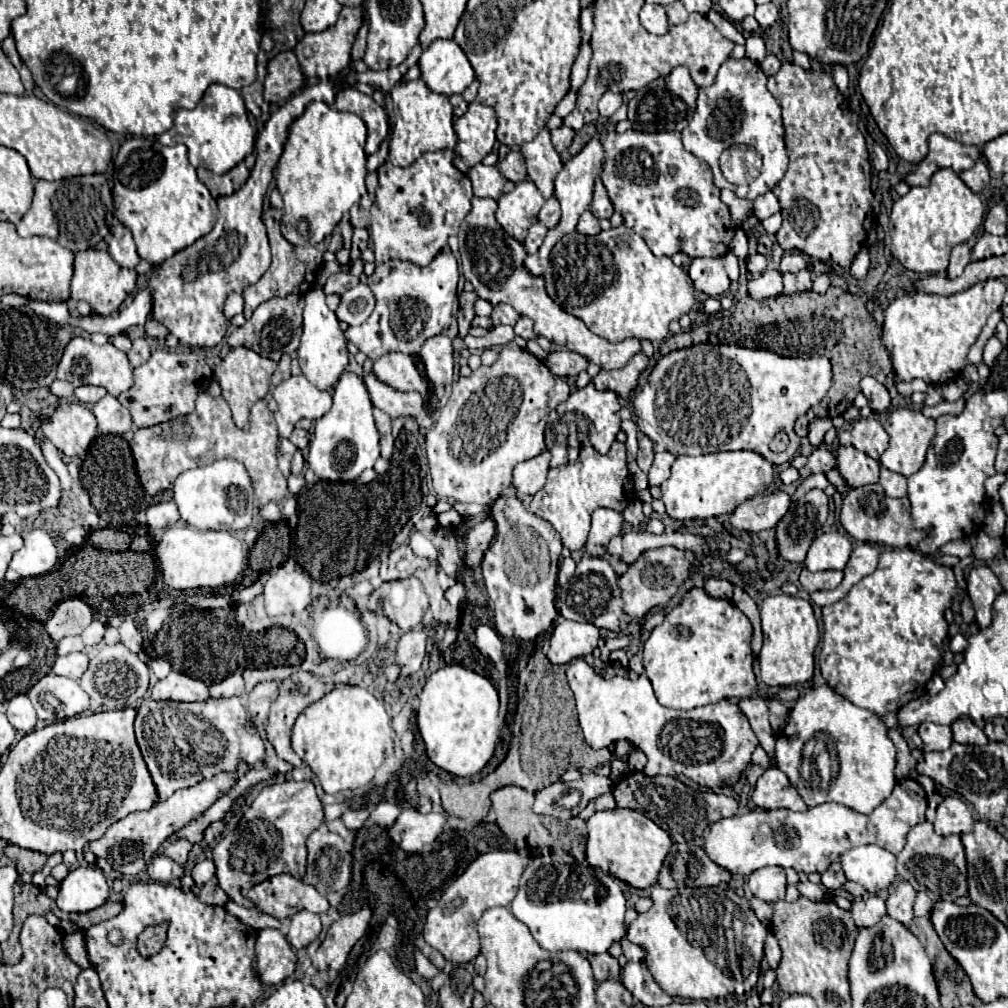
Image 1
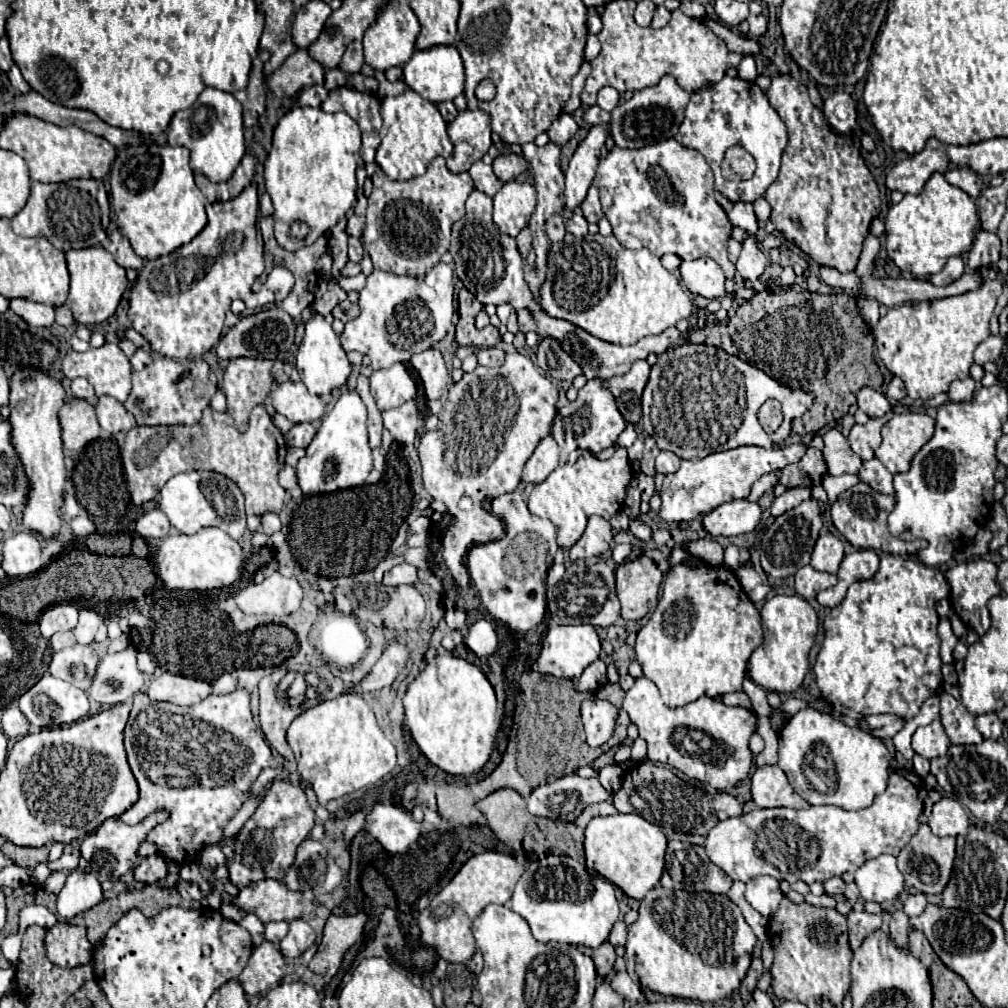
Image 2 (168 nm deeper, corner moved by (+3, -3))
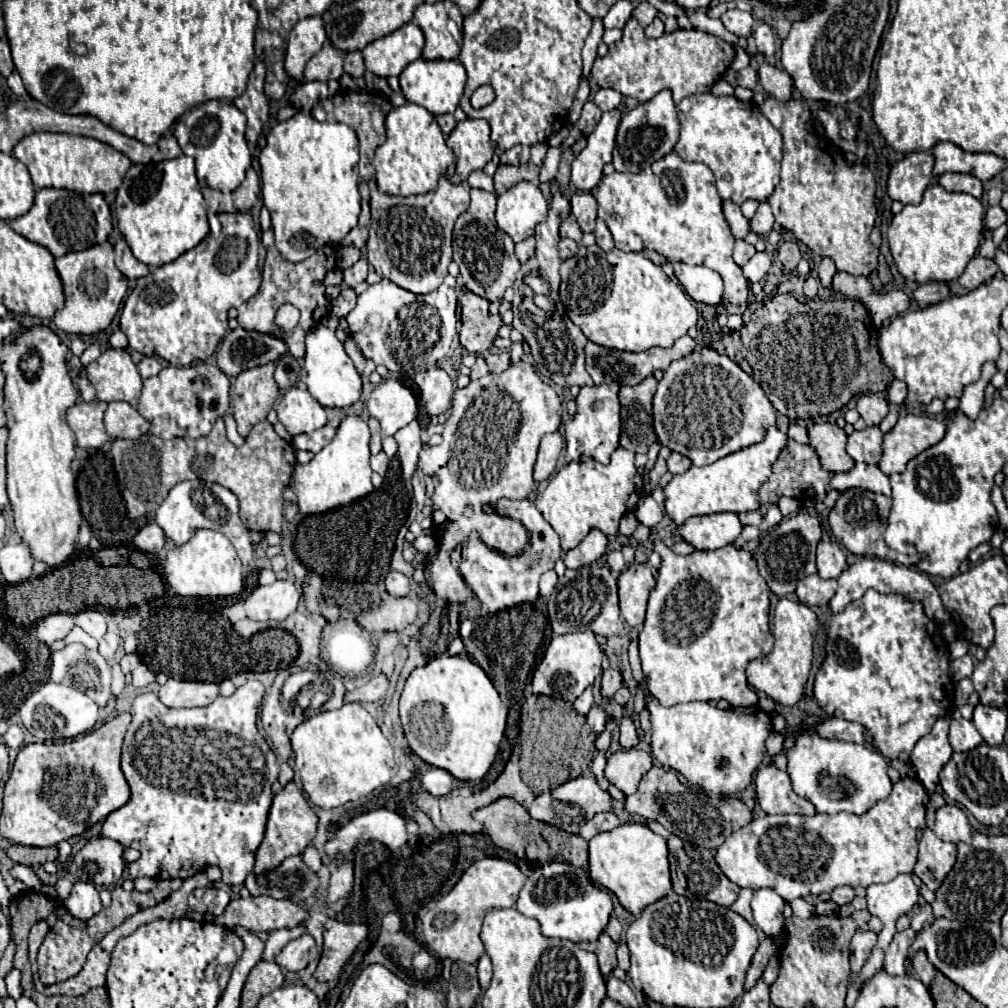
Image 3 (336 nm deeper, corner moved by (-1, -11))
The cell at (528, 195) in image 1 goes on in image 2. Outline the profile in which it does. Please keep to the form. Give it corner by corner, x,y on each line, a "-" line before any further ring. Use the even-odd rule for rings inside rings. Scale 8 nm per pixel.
504,183
493,197
493,221
502,233
516,237
528,223
536,207
536,191
530,183

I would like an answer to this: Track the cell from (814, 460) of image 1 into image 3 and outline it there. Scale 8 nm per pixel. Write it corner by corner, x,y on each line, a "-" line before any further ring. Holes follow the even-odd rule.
788,439
788,445
782,449
782,455
774,463
772,471
772,477
760,487
760,503
778,503
780,497
794,497
800,503
814,501
818,499
814,487
828,487
832,479
832,473
822,469
816,451
810,445
796,443
794,439

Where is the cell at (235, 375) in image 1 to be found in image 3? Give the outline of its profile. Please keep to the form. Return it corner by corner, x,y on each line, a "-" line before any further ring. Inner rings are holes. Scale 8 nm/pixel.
266,363
254,369
242,371
230,391
234,419
238,423
238,433
246,437
252,427
266,419
274,401
278,399
278,385
274,381
276,363

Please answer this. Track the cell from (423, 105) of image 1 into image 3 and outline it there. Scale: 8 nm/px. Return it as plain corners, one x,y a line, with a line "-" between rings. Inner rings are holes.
406,103
386,117
386,141
374,155
376,183
386,195
422,195
436,189
440,175
446,173
448,163
454,163
454,153
448,149
444,135
424,107

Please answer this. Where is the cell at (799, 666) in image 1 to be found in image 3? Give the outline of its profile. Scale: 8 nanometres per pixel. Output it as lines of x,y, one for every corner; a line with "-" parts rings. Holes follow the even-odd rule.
780,599
774,611
774,649
764,659
756,659
748,665
746,677
748,683
756,689
772,697
782,705
796,705
804,695
804,685
808,681
810,665
812,665
812,645
814,635
818,631
816,613
800,601

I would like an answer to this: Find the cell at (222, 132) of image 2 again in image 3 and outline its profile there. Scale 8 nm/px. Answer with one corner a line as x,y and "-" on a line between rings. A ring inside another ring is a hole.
206,101
176,121
174,137
178,139
182,151
194,157
196,177
202,187
232,193
242,183
246,169
252,163
252,154
244,139
246,125
246,115
232,103
224,101

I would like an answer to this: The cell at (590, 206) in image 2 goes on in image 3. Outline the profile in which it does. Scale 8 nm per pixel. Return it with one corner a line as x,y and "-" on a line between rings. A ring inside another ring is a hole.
574,193
570,205
572,205
572,215
582,227
582,233
592,233
596,221
596,209
598,209
592,193

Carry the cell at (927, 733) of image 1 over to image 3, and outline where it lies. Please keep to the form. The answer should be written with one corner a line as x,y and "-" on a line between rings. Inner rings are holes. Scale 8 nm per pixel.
950,717
938,719
932,731
914,745
910,755
910,763
916,767
916,777
928,793
934,793
934,787
938,785
938,773
954,753
948,743
948,723

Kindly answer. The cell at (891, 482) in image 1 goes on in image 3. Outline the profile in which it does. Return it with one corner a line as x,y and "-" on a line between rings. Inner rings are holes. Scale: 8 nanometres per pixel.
854,463
850,471
834,475
830,481
830,487
840,493
852,487
860,487
860,489
868,489
868,491
890,497
888,477
876,465
866,465
866,463

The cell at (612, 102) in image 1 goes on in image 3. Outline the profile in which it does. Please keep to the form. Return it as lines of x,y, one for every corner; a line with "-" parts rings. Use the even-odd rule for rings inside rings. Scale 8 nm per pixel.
598,89
594,95
594,103
602,109
602,111
612,111
616,107
620,107
622,103
622,95
614,89

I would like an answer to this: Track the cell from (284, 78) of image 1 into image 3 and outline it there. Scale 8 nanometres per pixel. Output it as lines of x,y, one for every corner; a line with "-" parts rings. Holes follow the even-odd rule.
326,43
318,55
314,55
304,73
304,81
330,81
330,79
340,79
342,75
342,61
344,61
344,51
338,51
332,43

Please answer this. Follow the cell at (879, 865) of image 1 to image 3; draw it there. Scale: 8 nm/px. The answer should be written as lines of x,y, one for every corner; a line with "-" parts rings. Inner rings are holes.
898,875
896,879
892,879
892,881
888,881
888,883
880,883
880,885
870,885
868,889
866,889
866,901
868,901
868,911
872,913
872,915
876,915
882,923
884,923
884,929
882,929
882,933
878,935
878,943
876,943
876,949
872,951
872,955
870,955
870,959
866,961
866,965
862,967
862,971
860,971
860,975
858,975
858,981
856,983
862,983
862,981
868,981
874,973
878,973
880,969
882,969
882,963
884,963
884,951
886,951
886,947
890,945
890,941
892,941
892,937
894,937
894,933
896,933
896,919
900,917
900,915
906,915
906,913
910,913
912,909
914,909
914,905
918,903
918,897
920,897
920,893
918,893
918,887
914,885
914,881
912,881
912,877
910,875

